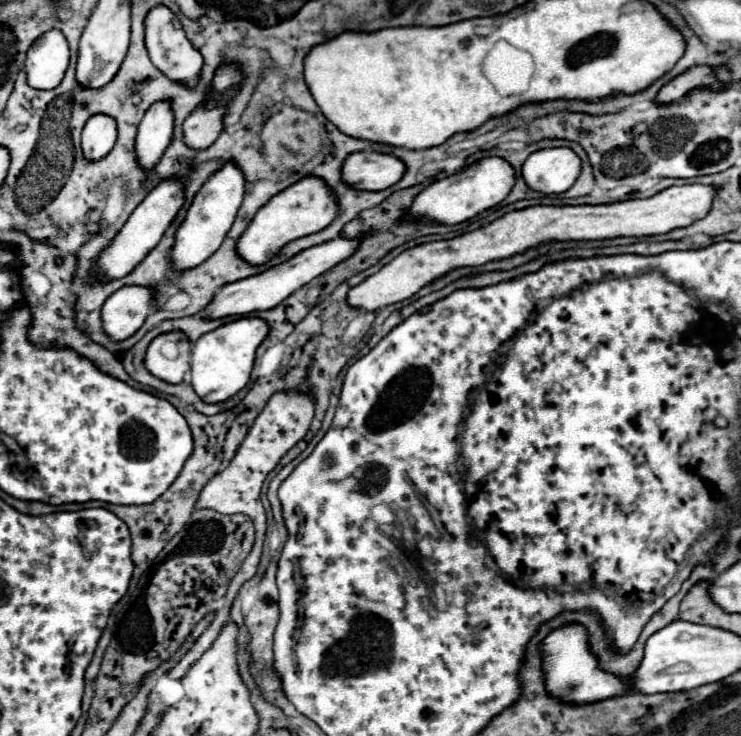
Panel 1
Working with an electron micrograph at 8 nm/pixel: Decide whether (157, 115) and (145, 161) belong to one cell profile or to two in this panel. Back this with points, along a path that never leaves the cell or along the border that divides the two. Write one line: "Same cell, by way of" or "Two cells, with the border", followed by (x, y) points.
Same cell, by way of (155, 138)

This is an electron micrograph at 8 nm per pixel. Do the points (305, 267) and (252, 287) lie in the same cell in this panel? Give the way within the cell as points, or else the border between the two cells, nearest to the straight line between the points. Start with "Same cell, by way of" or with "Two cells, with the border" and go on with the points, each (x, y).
Same cell, by way of (279, 285)

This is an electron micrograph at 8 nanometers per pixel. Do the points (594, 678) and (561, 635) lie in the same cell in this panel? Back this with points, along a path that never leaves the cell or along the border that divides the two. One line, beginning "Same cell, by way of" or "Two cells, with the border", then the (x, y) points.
Same cell, by way of (571, 660)

